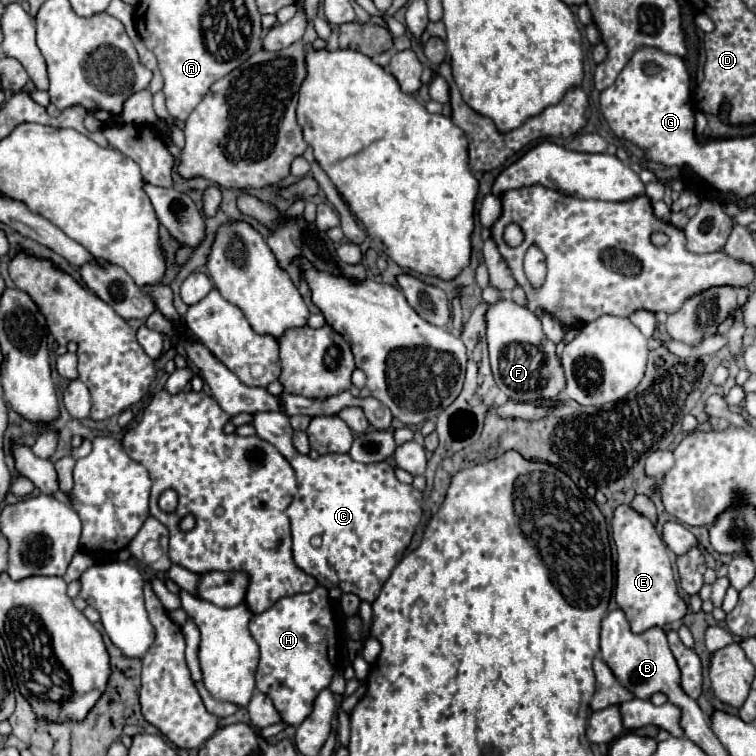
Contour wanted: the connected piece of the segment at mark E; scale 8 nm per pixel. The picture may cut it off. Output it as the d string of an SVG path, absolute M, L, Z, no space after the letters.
M619 505L613 517L613 541L617 545L617 585L615 601L627 615L633 633L643 633L651 627L665 627L681 619L687 611L685 601L679 597L673 577L667 545L661 541L653 523L629 505Z

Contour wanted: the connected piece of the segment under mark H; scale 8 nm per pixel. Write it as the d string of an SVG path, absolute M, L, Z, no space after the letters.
M317 585L309 593L283 597L265 613L253 615L249 631L261 649L255 675L257 689L273 701L287 725L301 725L311 713L313 699L319 691L329 687L335 673L335 667L329 661L329 641L335 639L335 621L327 589Z

